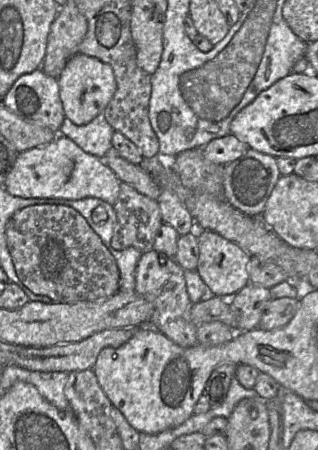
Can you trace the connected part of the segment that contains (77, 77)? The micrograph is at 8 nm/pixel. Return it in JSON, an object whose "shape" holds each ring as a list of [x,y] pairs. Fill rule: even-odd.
{"shape":[[[80,53],[67,61],[57,80],[65,117],[76,125],[85,125],[104,112],[117,89],[116,78],[111,65],[95,57]]]}

